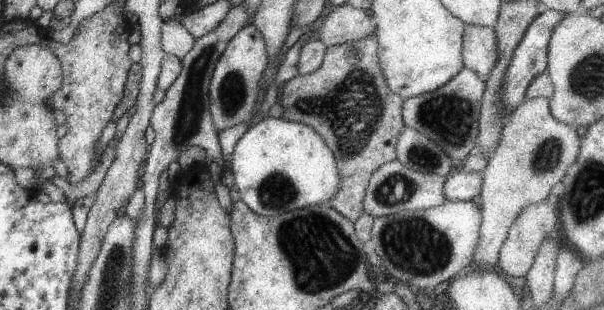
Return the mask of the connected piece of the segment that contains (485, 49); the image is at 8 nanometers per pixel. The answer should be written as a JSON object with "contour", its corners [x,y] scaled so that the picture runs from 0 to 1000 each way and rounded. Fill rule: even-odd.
{"contour":[[[768,77],[763,184],[767,216],[805,255],[825,190],[816,94]]]}

